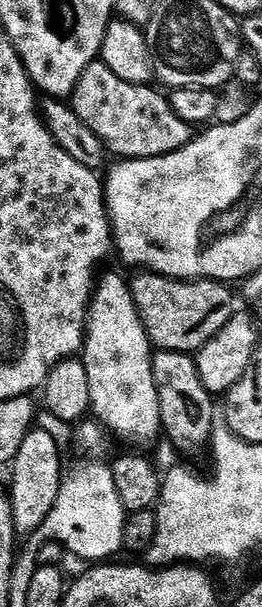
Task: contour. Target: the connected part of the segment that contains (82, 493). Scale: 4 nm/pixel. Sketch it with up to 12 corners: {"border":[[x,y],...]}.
{"border":[[109,465],[63,481],[37,526],[86,564],[123,549],[127,512]]}

